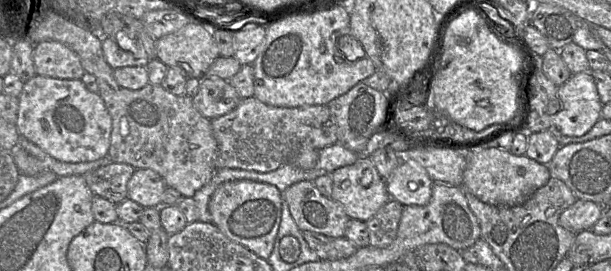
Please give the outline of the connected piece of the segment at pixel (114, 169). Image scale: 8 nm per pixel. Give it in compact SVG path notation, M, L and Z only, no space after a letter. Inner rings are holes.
M111 161L83 176L95 196L108 199L117 205L127 199L127 184L135 170L129 164Z

